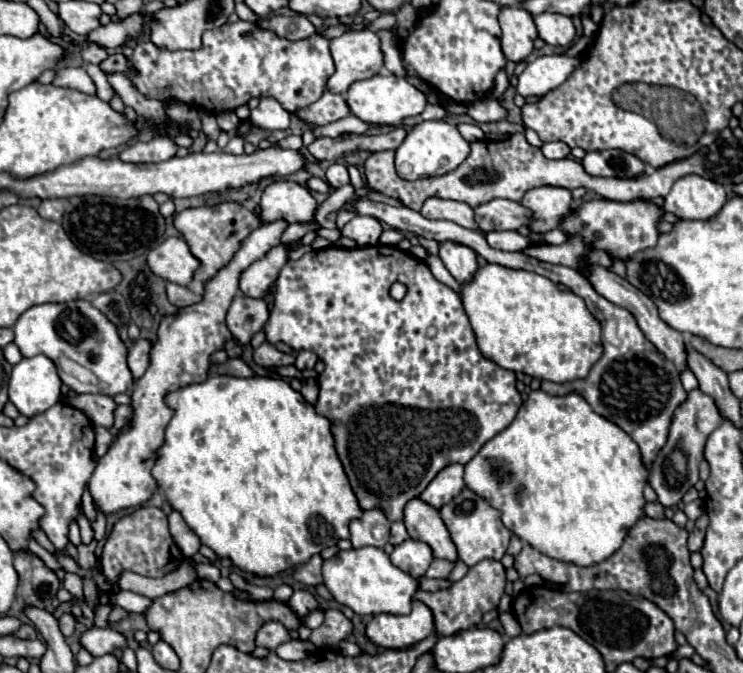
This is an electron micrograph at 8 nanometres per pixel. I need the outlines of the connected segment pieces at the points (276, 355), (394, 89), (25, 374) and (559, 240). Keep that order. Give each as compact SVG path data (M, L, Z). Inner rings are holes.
M264 342L260 348L254 350L254 362L258 366L290 366L294 364L294 356L280 352L270 342Z
M376 74L366 80L358 80L348 88L346 104L354 116L358 116L364 122L370 124L400 124L404 118L418 116L426 108L426 96L414 88L406 78L394 76L394 74Z
M38 354L34 358L22 358L14 366L8 394L20 414L32 418L60 402L60 388L62 380L56 364L44 354Z
M559 229L542 234L530 231L529 236L536 243L540 241L543 243L548 243L549 245L561 245L566 243L569 239L569 236Z

